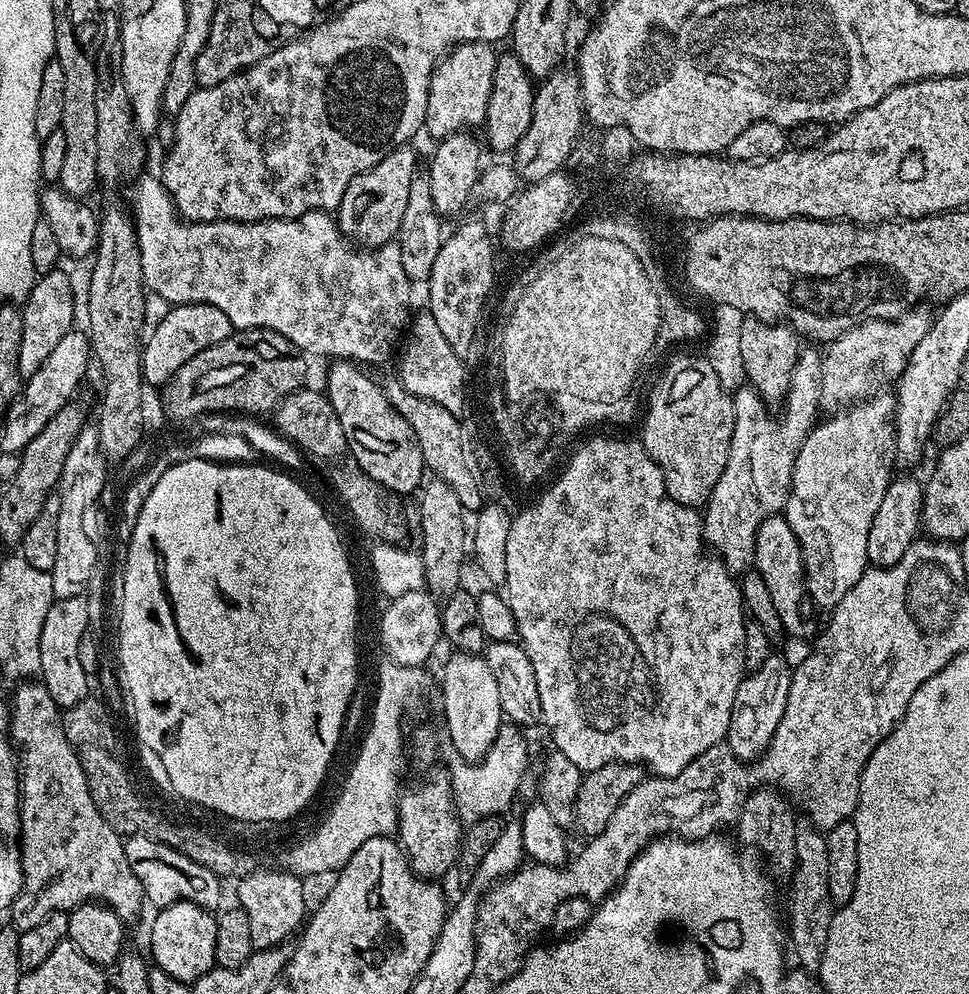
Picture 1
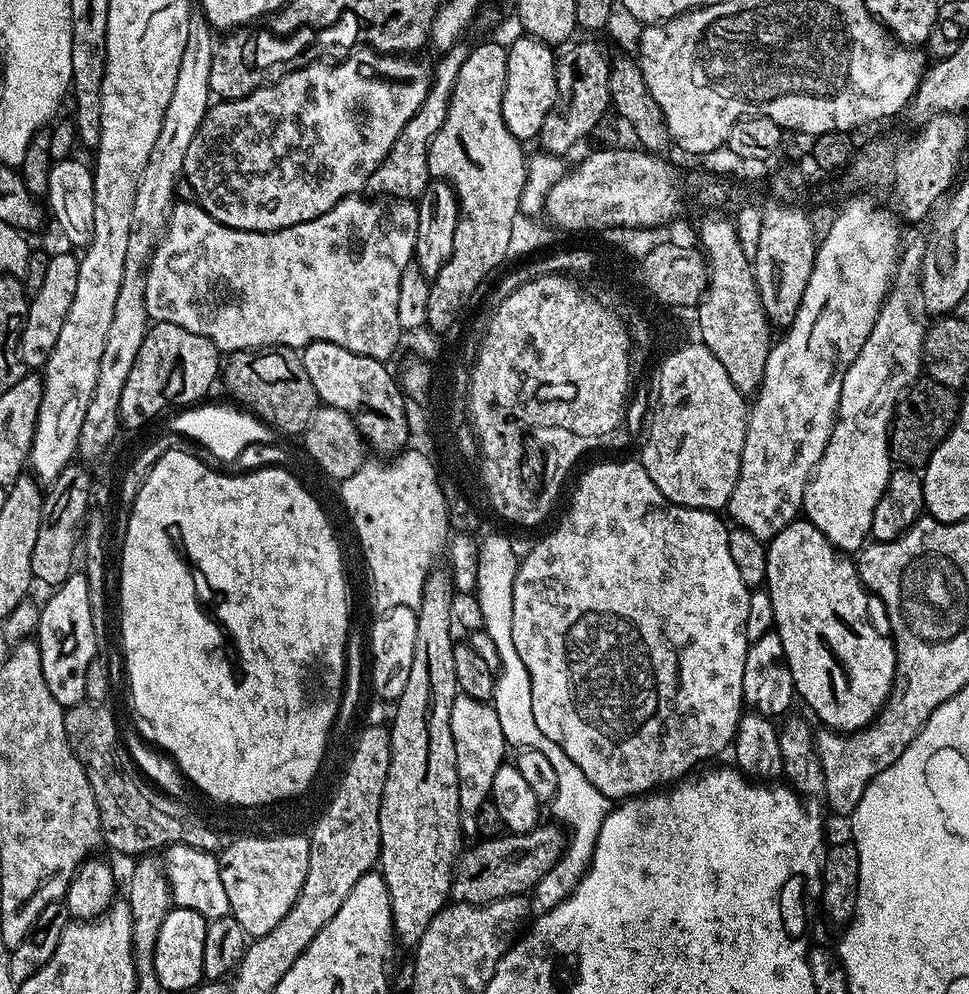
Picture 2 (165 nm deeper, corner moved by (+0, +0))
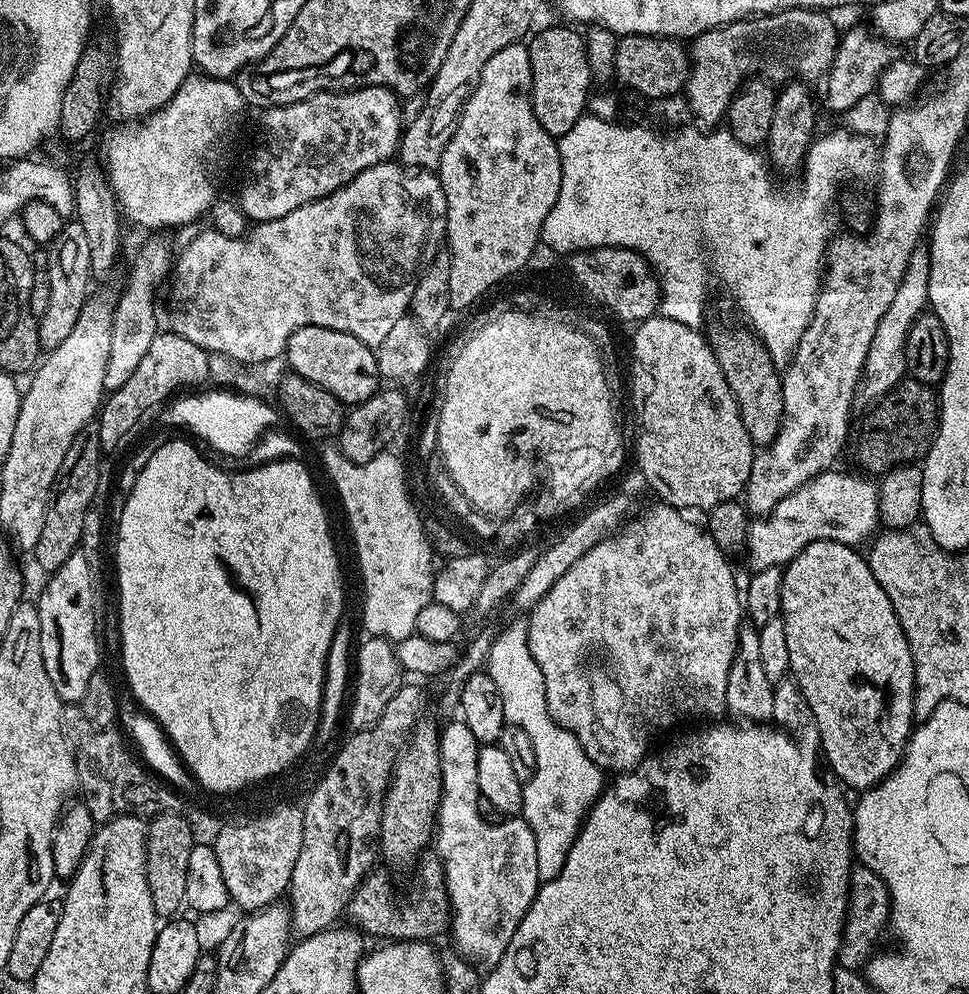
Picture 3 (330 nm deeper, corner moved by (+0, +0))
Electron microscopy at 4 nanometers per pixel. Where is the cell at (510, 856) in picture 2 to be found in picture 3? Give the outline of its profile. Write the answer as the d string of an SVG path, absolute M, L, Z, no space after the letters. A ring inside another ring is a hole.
M373 870L364 877L363 882L356 887L356 893L346 909L347 919L352 919L357 929L365 937L385 936L388 942L402 940L435 941L435 936L440 936L449 931L450 909L448 906L448 892L444 889L442 876L439 871L432 872L424 880L420 888L420 897L413 904L403 904L396 897L396 888L392 880L384 872Z

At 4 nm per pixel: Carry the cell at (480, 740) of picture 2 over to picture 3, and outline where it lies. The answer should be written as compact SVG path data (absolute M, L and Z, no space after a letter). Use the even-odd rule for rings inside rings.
M452 718L440 732L440 777L442 790L440 791L440 811L436 814L434 829L434 847L444 863L442 867L442 883L448 892L448 906L450 909L450 937L456 943L461 957L473 966L484 970L495 968L502 958L506 946L510 946L510 938L518 930L526 910L534 902L536 892L540 889L541 879L538 874L538 850L530 842L516 844L520 840L520 832L511 828L511 823L487 824L480 813L482 797L478 786L478 754L481 745L477 744L470 726L459 718Z

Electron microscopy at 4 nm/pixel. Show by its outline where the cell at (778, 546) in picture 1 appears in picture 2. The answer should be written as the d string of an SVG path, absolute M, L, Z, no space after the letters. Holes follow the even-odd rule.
M797 518L783 525L767 541L766 547L766 574L764 575L764 584L766 591L770 594L770 603L774 605L774 622L776 623L775 632L782 638L782 650L786 654L786 662L790 666L792 675L791 687L796 688L796 692L802 699L808 703L808 708L824 723L825 729L841 734L858 732L861 728L867 728L876 715L883 710L885 702L888 701L888 695L892 689L892 682L896 677L896 647L892 644L891 635L882 633L876 629L876 624L872 621L872 612L868 609L868 600L870 593L860 580L860 575L856 569L856 561L851 555L841 554L834 545L818 530L818 526L811 524L806 518Z

